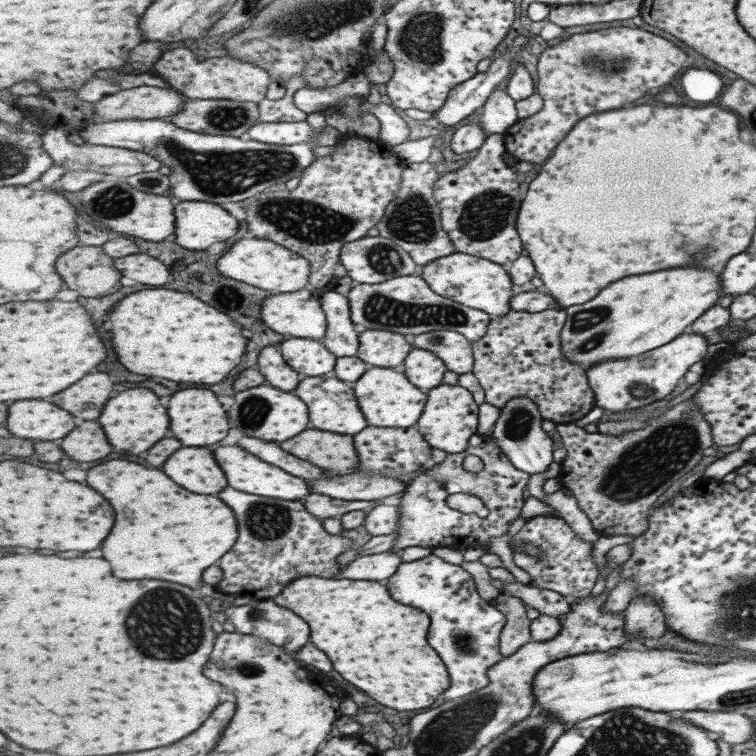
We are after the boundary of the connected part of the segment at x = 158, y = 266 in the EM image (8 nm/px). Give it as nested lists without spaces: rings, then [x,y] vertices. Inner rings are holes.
[[[147,252],[132,254],[123,258],[115,259],[115,266],[125,276],[141,282],[141,284],[151,284],[151,286],[165,286],[173,280],[173,274],[165,263],[157,258],[153,258]]]

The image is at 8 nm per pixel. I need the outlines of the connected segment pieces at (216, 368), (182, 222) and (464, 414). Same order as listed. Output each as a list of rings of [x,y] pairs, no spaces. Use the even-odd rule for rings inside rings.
[[[141,290],[127,296],[115,308],[113,342],[119,360],[135,374],[161,376],[189,384],[219,384],[241,364],[247,352],[243,328],[231,316],[195,298],[189,292],[177,290]]]
[[[175,201],[175,215],[178,216],[178,232],[174,239],[189,250],[205,250],[217,242],[231,240],[239,234],[241,228],[241,222],[231,212],[227,212],[217,203],[207,201]]]
[[[445,383],[428,393],[427,408],[417,424],[419,431],[433,448],[441,449],[447,454],[465,452],[470,446],[471,437],[479,434],[480,404],[474,399],[474,393],[460,384]]]

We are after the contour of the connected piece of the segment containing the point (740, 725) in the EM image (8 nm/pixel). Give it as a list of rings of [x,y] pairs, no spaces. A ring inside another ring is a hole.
[[[680,711],[675,712],[675,716],[683,717],[691,723],[715,732],[718,739],[731,742],[731,744],[741,744],[753,738],[755,734],[755,722],[749,720],[742,711],[721,712],[721,711]]]

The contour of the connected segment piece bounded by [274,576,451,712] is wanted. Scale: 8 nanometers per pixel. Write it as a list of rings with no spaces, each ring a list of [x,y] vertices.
[[[306,576],[294,580],[285,587],[275,598],[280,606],[293,610],[303,616],[313,630],[313,644],[327,652],[329,658],[335,662],[335,670],[365,690],[371,698],[385,706],[393,706],[395,710],[421,710],[429,708],[437,702],[437,698],[451,686],[451,678],[447,672],[445,662],[439,654],[429,646],[427,636],[431,628],[431,618],[427,612],[419,608],[411,608],[399,604],[391,598],[385,586],[372,580],[330,579],[327,577]]]

